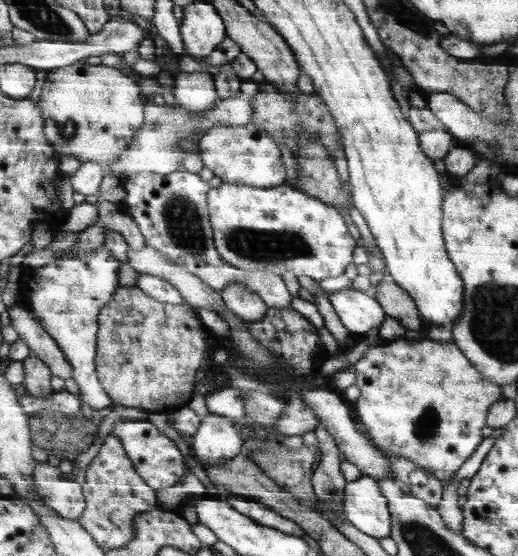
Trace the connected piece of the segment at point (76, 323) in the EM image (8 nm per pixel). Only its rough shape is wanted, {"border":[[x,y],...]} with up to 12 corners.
{"border":[[102,245],[21,273],[23,304],[73,366],[82,400],[97,373],[99,316],[120,263]]}

